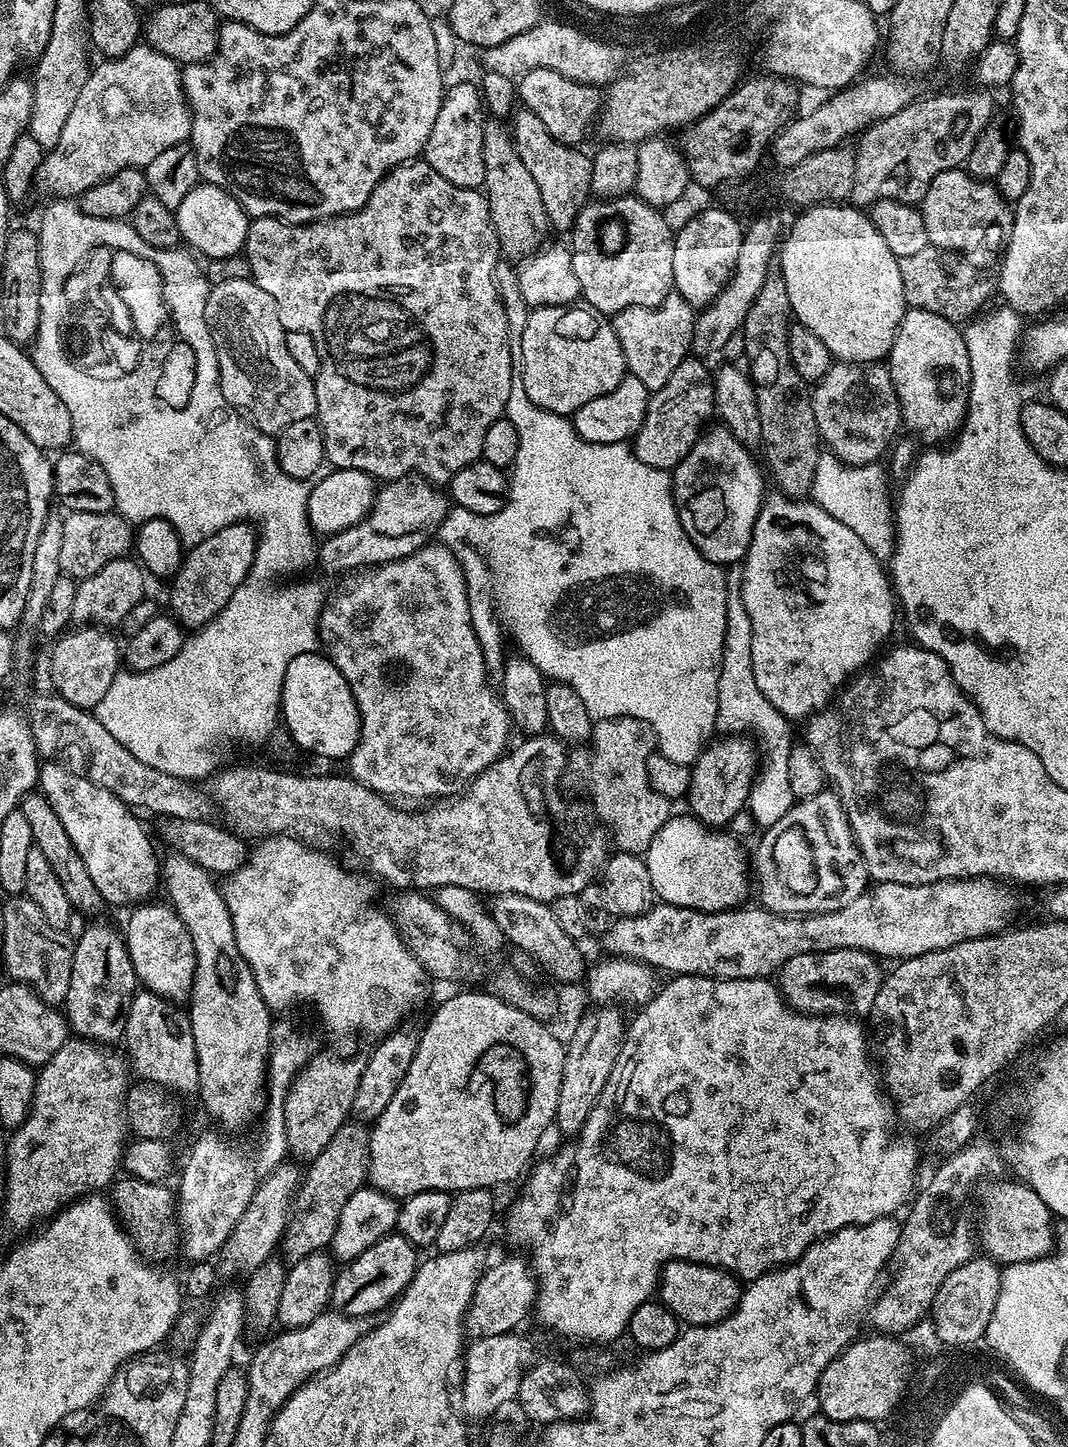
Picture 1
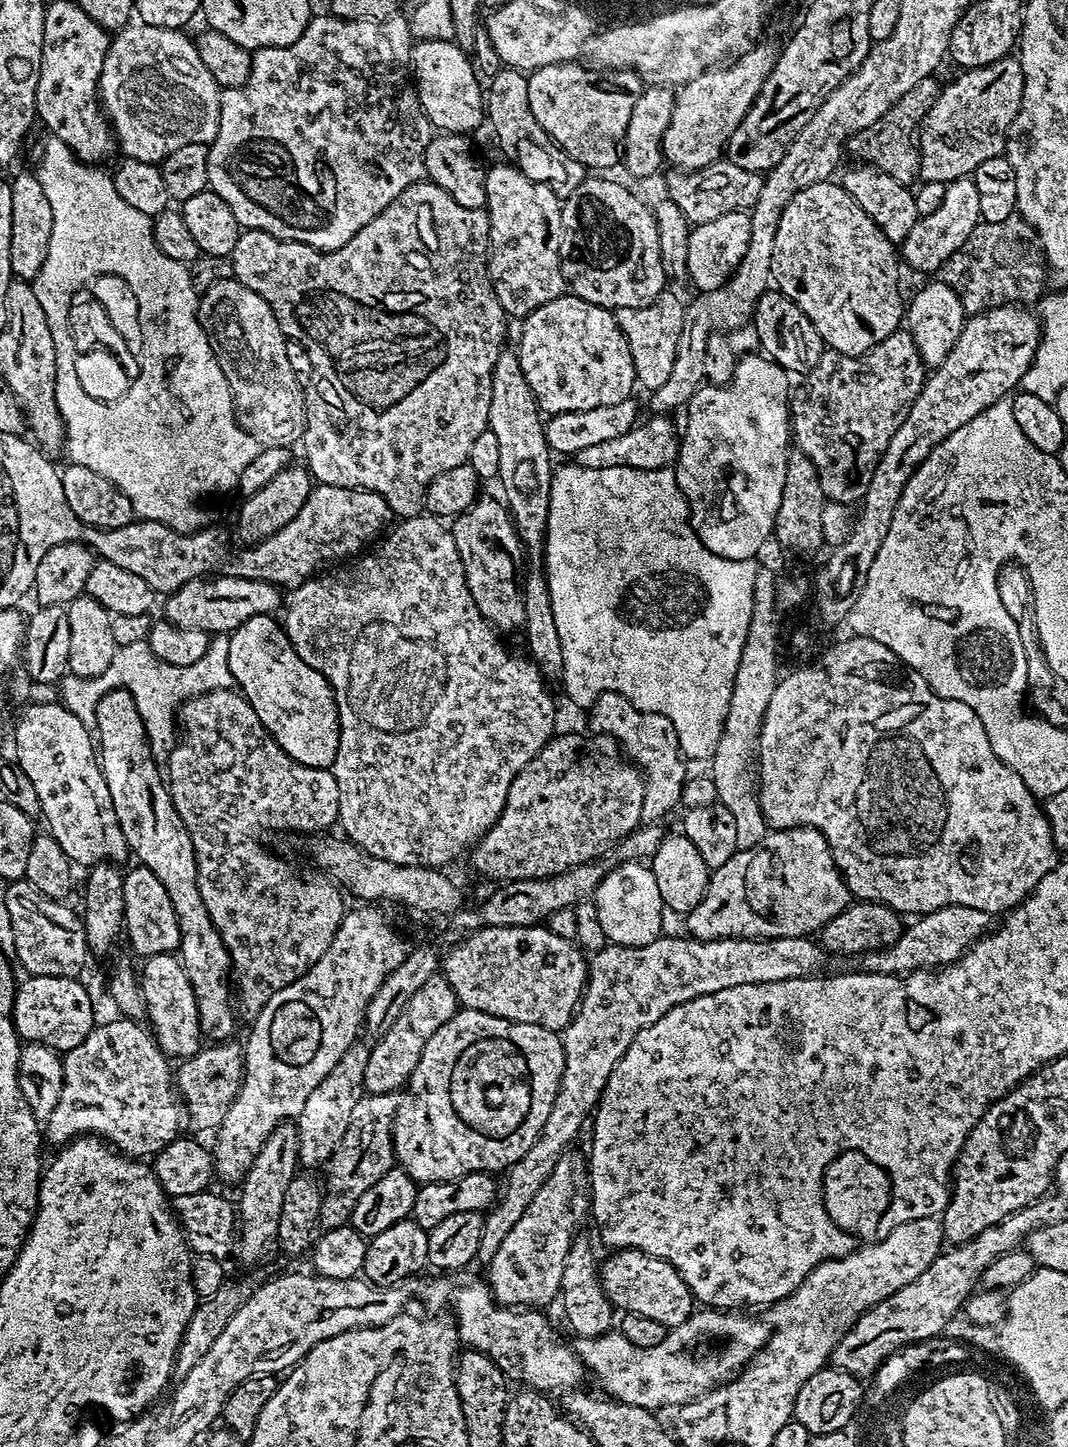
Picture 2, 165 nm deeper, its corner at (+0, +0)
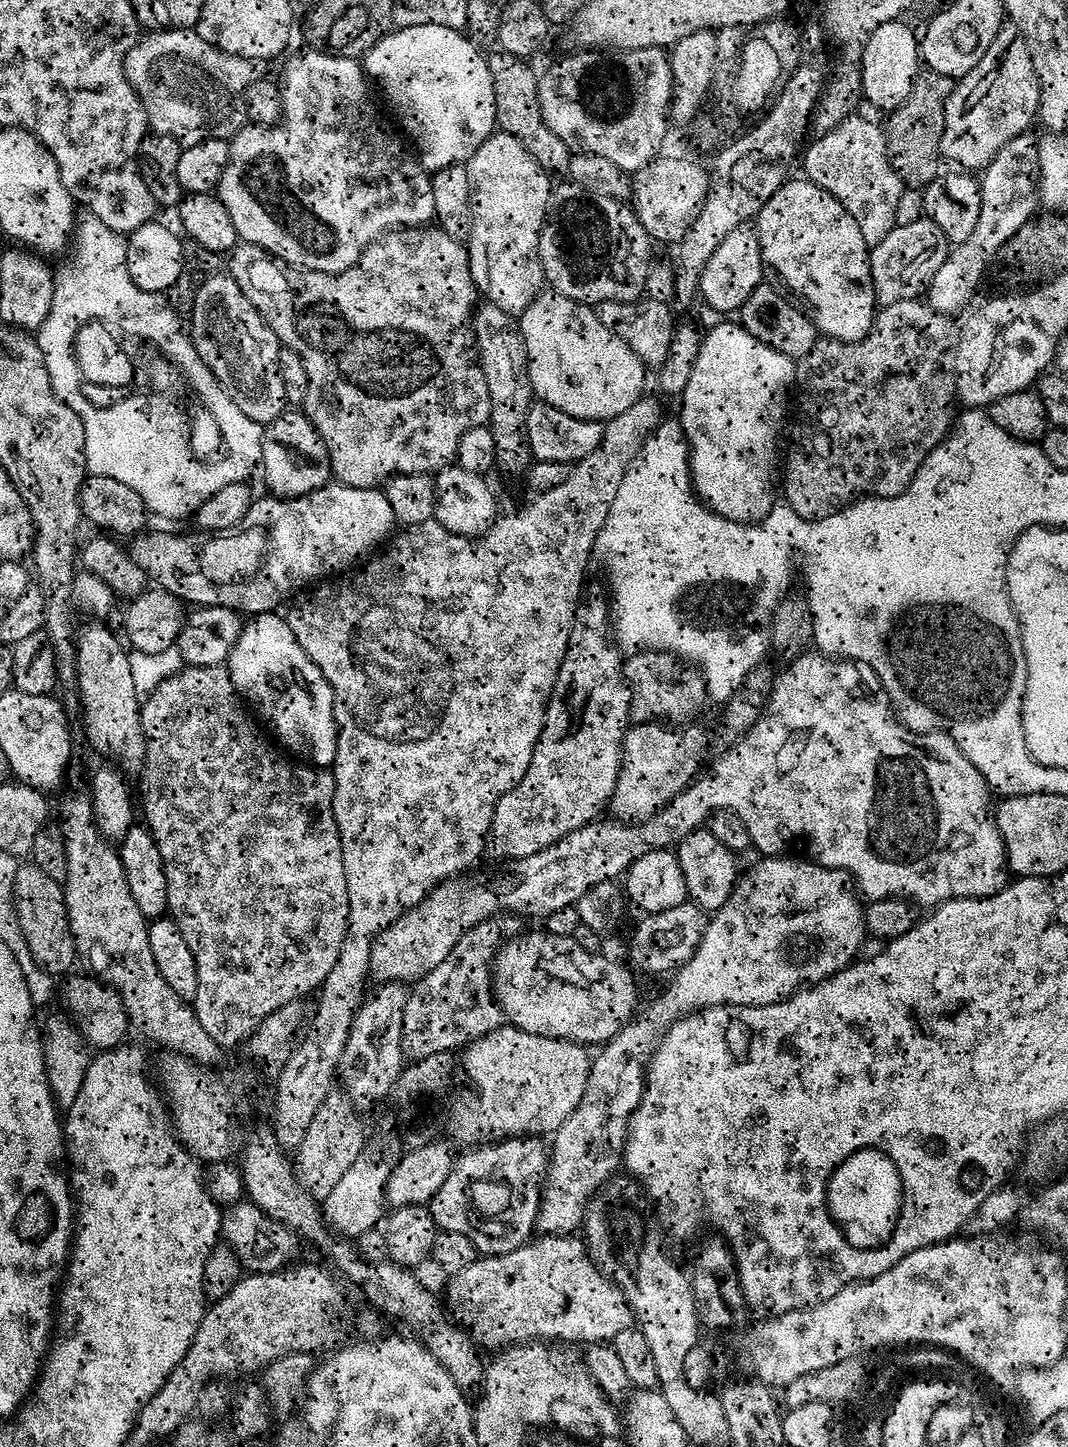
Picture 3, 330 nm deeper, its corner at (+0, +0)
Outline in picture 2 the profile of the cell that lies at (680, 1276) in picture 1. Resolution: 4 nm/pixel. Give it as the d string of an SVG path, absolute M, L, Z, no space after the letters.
M621 1249L611 1254L606 1262L604 1260L601 1263L600 1271L602 1286L613 1307L622 1312L643 1314L654 1322L661 1322L667 1328L677 1328L692 1315L692 1290L681 1271L679 1274L676 1270L675 1263L640 1249Z

